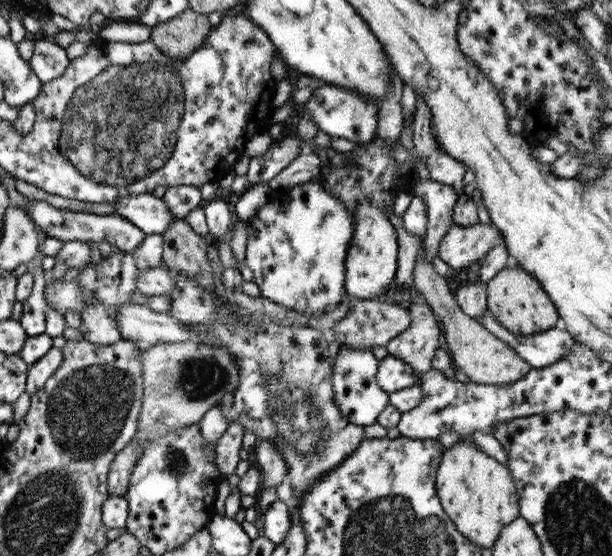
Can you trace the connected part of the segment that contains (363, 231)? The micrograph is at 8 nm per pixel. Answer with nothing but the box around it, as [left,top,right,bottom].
[317,138,412,300]

